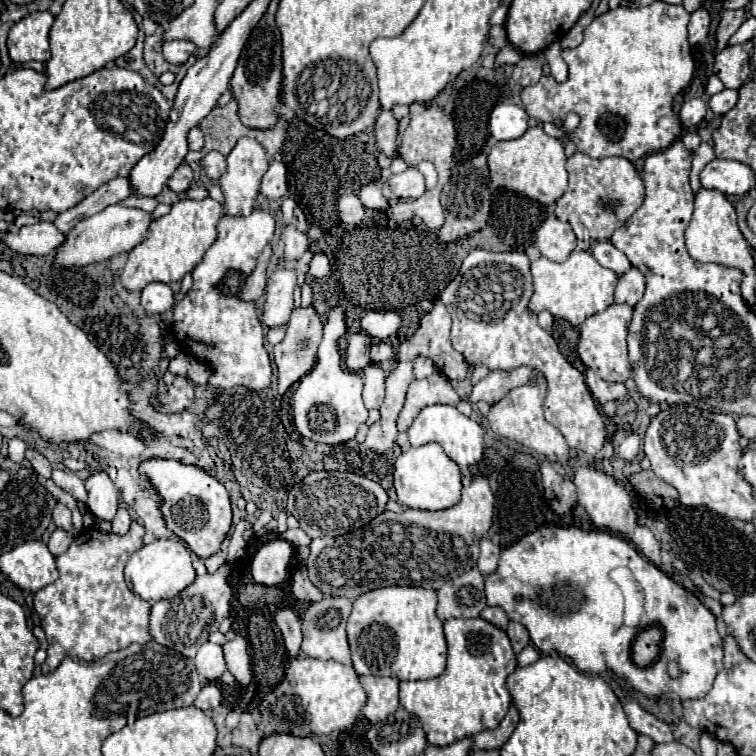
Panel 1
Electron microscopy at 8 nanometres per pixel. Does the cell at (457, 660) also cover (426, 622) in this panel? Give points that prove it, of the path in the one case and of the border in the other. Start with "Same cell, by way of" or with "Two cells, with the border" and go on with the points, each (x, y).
Two cells, with the border (400, 681), (430, 680), (443, 674), (448, 656), (448, 648), (443, 630), (444, 621)

